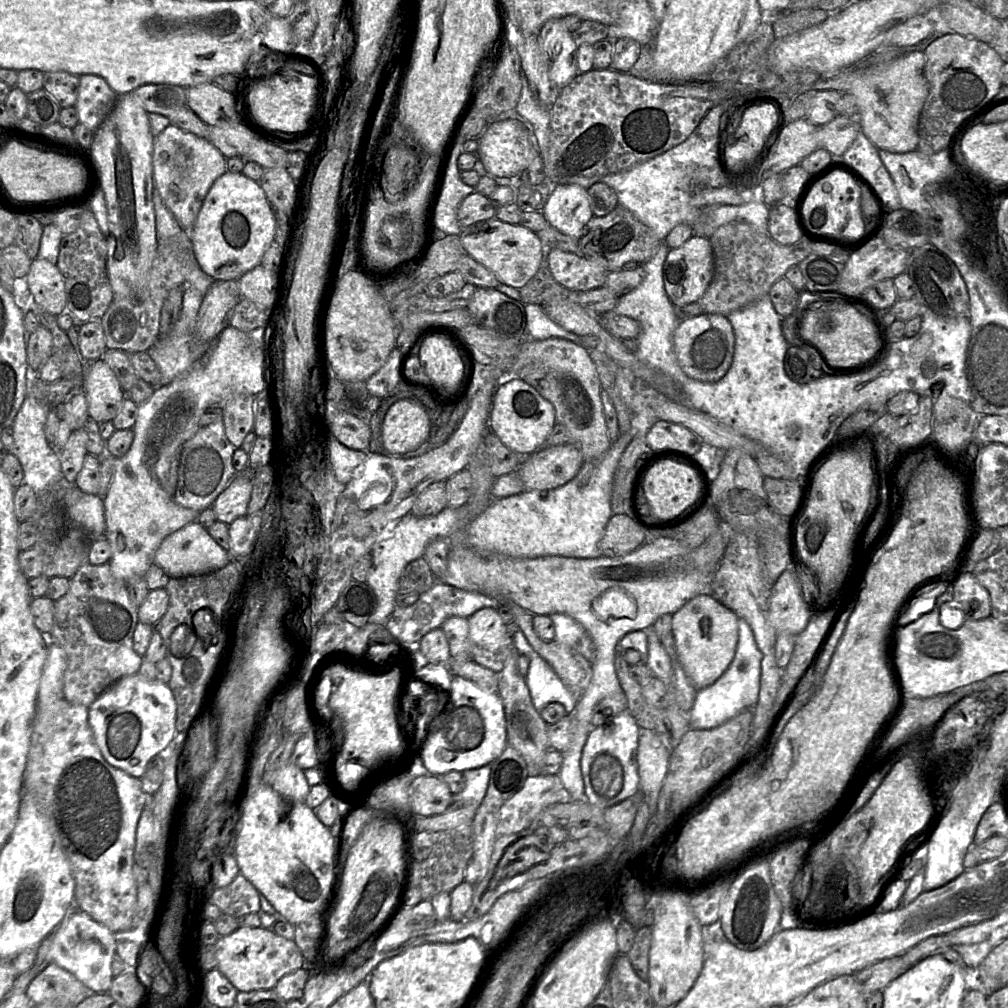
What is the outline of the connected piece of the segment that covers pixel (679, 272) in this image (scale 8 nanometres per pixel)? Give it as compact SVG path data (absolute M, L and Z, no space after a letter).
M694 235L682 246L669 250L663 266L663 282L665 291L676 308L699 301L713 276L714 252L708 238Z

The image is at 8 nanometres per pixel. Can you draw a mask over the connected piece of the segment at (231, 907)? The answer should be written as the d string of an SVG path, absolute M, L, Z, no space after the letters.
M242 874L229 885L213 889L209 902L235 918L260 911L259 892Z

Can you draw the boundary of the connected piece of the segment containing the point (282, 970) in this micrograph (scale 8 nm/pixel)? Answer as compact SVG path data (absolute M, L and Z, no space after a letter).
M239 927L227 936L220 936L215 946L217 969L239 992L273 989L285 975L305 967L304 957L293 940L263 927Z

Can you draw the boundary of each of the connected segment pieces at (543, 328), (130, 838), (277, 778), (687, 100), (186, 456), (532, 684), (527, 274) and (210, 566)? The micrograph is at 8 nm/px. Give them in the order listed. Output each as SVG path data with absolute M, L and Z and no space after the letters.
M526 304L524 305L524 311L526 315L528 338L534 340L563 338L580 344L580 337L553 322L546 315L541 305Z
M62 700L62 722L59 728L53 732L41 745L40 752L41 771L44 780L52 787L52 815L57 824L62 847L69 860L74 879L74 899L77 909L84 911L96 922L106 926L113 933L129 930L134 926L134 913L137 897L137 883L133 875L133 855L136 842L136 829L139 818L147 804L147 795L143 792L139 778L135 778L126 772L110 765L97 747L91 727L88 722L88 707L74 705Z
M291 762L276 771L271 787L281 796L297 802L305 802L310 790L304 771Z
M593 69L579 73L558 91L556 101L549 108L549 142L547 157L543 160L546 182L552 185L580 185L580 178L618 173L661 155L692 135L714 106L714 96L707 85L662 85L614 69Z
M223 419L200 427L181 448L174 501L182 507L198 512L212 507L218 495L236 476L237 472L232 464L233 453L236 449L237 447L228 440L225 434Z
M518 624L517 627L512 639L517 652L530 659L526 682L535 709L540 713L548 703L557 702L565 707L568 714L572 713L579 698L572 694L555 671L534 651Z
M494 217L462 228L459 235L466 252L499 280L521 289L537 273L544 256L544 244L537 234L521 224L505 223Z
M197 521L168 535L154 555L154 564L161 567L170 578L209 574L224 568L231 560L230 554Z

